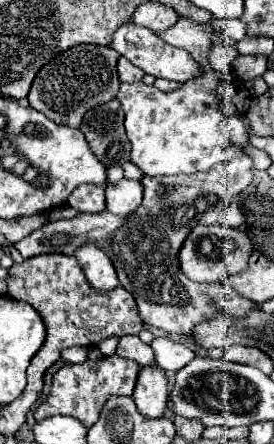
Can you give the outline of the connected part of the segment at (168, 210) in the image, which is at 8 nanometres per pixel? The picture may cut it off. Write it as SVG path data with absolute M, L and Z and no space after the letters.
M251 156L231 158L207 172L189 176L143 176L143 202L137 212L129 216L105 216L101 214L79 214L71 220L47 222L21 242L17 250L23 258L39 254L75 254L87 242L97 246L111 258L121 286L133 294L139 316L143 322L161 328L169 334L191 334L197 322L213 316L217 310L231 310L237 318L249 314L255 302L241 298L229 286L217 282L215 286L197 284L185 278L177 266L177 250L187 238L189 230L197 224L217 224L225 202L235 198L253 180Z

